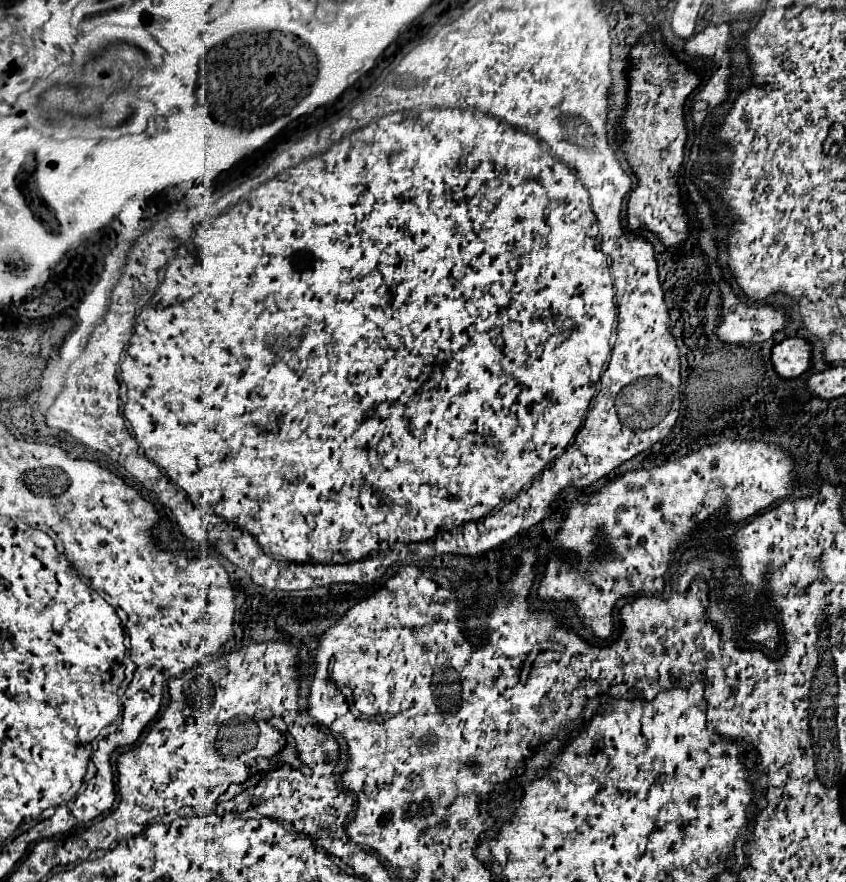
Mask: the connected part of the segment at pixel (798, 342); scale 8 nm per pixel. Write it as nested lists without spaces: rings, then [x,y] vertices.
[[[788,338],[774,346],[772,358],[780,376],[798,378],[812,366],[812,346],[804,338]]]

